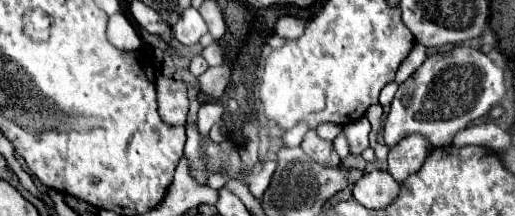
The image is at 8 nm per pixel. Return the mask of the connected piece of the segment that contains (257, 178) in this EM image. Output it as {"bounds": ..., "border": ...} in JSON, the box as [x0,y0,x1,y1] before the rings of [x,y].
{"bounds":[247,161,277,199],"border":[[[265,161],[265,163],[257,163],[253,167],[253,171],[249,173],[247,177],[247,183],[249,183],[249,191],[261,199],[261,195],[265,193],[265,189],[269,187],[269,181],[271,181],[271,175],[275,173],[275,167],[277,167],[277,161]]]}

